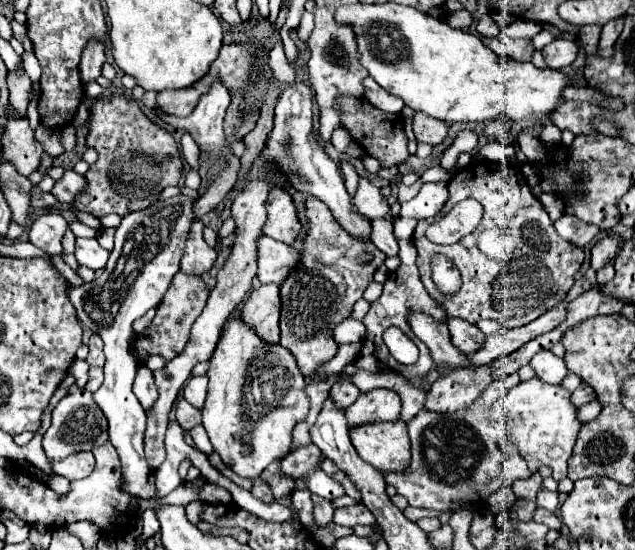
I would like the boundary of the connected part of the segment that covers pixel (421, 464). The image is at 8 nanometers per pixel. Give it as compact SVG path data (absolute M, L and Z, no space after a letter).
M516 372L496 380L476 398L470 408L458 410L454 414L430 414L428 410L420 410L408 422L412 464L402 474L384 474L386 484L392 484L414 508L448 510L452 500L464 500L470 504L486 502L492 492L500 490L502 482L498 474L502 472L502 462L506 456L492 438L482 438L474 430L474 420L478 412L486 412L516 384L520 384L520 376Z

